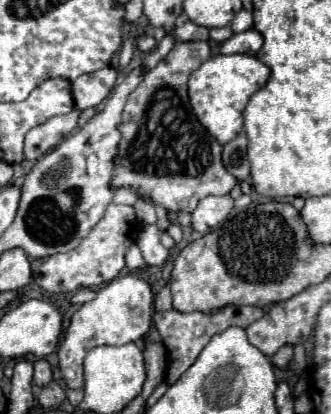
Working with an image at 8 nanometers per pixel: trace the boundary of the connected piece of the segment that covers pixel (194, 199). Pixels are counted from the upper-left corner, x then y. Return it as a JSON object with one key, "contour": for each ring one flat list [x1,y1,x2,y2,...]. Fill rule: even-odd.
{"contour":[[178,41,172,51,146,73,136,91,128,97,120,123,120,147,116,153,116,175,112,175,112,187,134,187,138,197,150,197,154,205,164,207,170,213,192,213,200,199,208,195,226,195,236,185,236,179,224,169,220,153,222,145,208,135,208,131,196,119,188,99,188,75,210,57,208,41]]}

